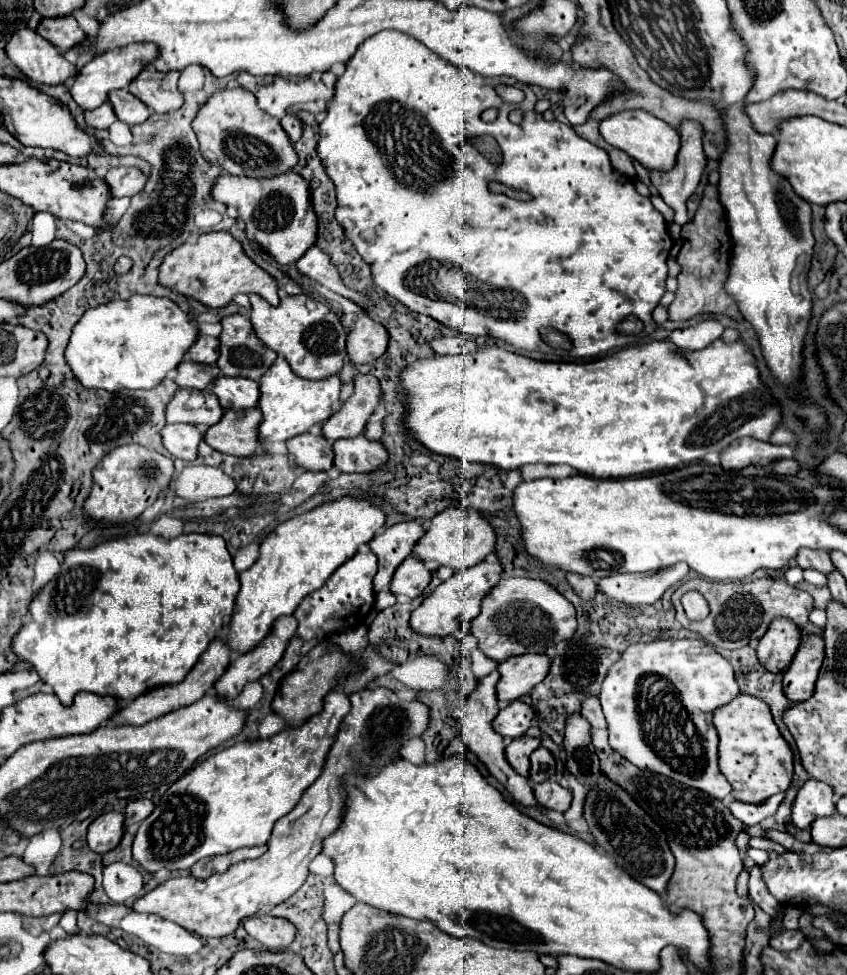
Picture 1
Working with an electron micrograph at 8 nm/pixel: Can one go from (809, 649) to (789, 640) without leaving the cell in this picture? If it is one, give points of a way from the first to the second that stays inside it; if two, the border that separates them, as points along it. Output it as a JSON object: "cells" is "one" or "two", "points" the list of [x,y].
{"cells":"two","points":[[783,673],[790,667],[790,664],[792,664],[794,658],[797,656],[798,648],[801,644],[801,637]]}

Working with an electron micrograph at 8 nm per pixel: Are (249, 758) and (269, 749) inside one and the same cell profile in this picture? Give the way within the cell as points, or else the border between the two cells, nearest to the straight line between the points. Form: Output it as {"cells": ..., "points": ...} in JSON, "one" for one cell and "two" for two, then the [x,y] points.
{"cells":"one","points":[[249,757]]}

